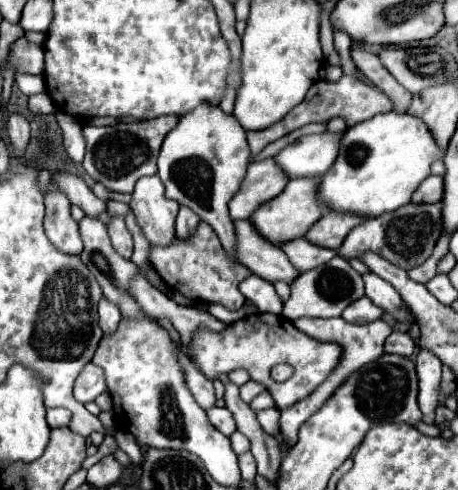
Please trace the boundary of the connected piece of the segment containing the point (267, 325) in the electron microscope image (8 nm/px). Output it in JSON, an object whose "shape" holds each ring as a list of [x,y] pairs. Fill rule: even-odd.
{"shape":[[[262,313],[232,323],[230,329],[226,329],[226,333],[198,329],[198,337],[194,337],[194,341],[190,343],[190,351],[202,373],[212,381],[220,373],[230,373],[234,369],[248,371],[252,381],[262,381],[266,385],[278,409],[294,405],[302,397],[310,395],[318,387],[318,383],[322,383],[330,375],[332,367],[338,363],[340,357],[340,347],[336,343],[316,341],[306,333],[298,331],[282,315],[262,315]],[[280,363],[294,367],[294,375],[284,383],[276,383],[270,377],[270,369]]]}

